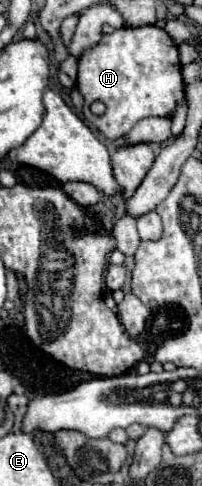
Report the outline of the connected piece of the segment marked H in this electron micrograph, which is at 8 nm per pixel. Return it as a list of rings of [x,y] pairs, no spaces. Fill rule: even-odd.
[[[157,25],[145,27],[121,27],[79,57],[77,89],[85,99],[85,119],[101,131],[107,139],[115,141],[127,135],[133,125],[145,117],[171,117],[175,105],[183,97],[183,75],[179,63],[179,51],[173,39]],[[103,101],[105,113],[93,115],[91,103]]]

